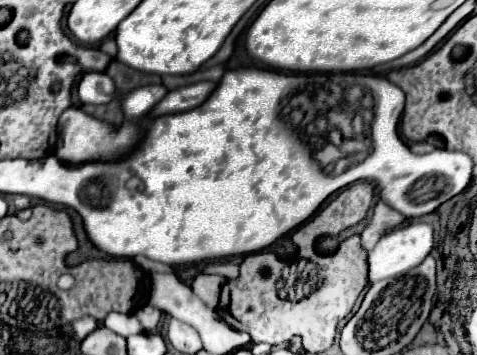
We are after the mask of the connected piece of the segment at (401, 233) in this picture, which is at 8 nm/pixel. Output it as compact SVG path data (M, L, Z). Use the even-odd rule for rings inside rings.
M409 224L391 230L369 252L369 282L401 278L419 266L433 248L433 228L429 224Z

